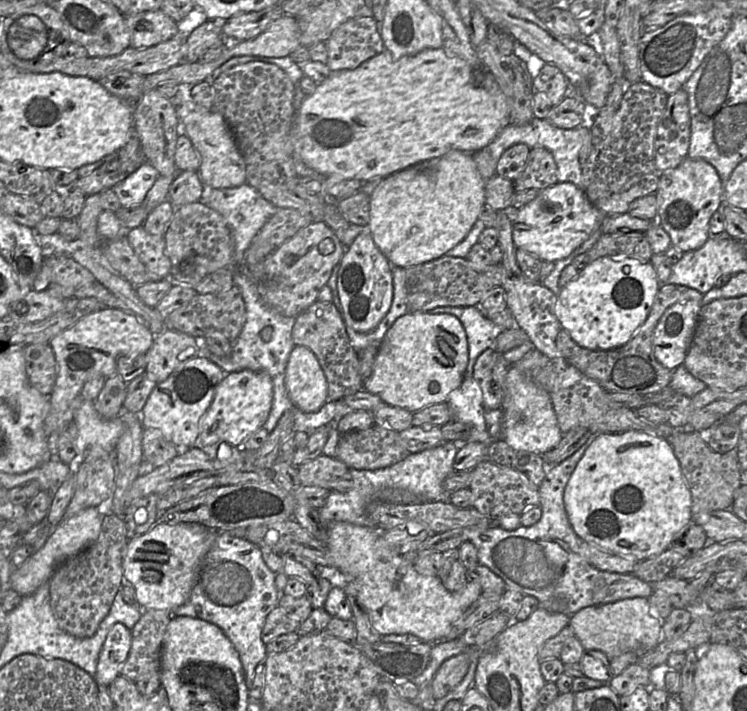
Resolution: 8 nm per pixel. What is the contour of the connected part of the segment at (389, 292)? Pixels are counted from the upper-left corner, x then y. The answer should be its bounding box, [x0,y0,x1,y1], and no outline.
[337,230,393,332]

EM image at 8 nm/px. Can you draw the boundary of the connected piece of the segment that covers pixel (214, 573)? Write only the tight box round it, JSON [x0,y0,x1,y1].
[171,532,281,691]

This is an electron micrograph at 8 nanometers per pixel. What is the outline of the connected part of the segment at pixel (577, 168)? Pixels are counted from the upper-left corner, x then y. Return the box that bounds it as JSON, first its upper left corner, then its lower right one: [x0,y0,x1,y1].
[482,103,599,190]

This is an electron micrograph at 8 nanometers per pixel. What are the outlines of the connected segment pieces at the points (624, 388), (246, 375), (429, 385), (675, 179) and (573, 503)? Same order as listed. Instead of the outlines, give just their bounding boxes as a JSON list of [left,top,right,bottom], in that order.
[[556,285,703,395],[199,369,273,447],[364,311,468,412],[654,157,724,253],[563,432,691,561]]

